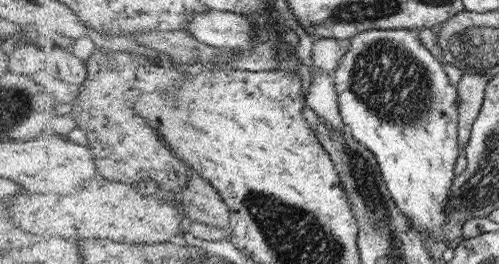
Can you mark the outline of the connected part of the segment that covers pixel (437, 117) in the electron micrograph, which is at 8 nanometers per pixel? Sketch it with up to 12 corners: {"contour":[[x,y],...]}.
{"contour":[[417,30],[349,39],[339,113],[446,241],[461,99]]}

